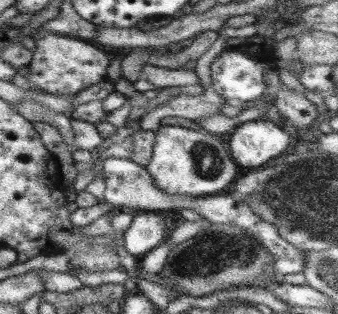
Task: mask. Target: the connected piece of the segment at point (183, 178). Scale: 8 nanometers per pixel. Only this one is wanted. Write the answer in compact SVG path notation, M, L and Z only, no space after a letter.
M159 126L153 130L152 155L145 165L152 183L168 195L202 197L218 193L231 186L236 175L236 163L231 158L225 139L206 131L181 126Z

